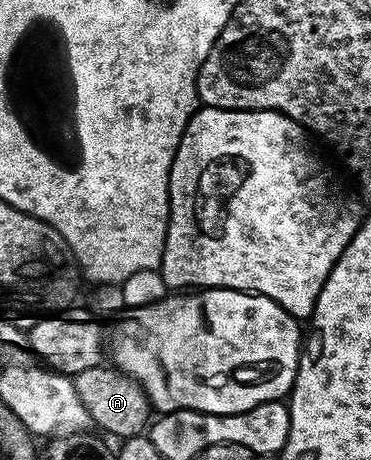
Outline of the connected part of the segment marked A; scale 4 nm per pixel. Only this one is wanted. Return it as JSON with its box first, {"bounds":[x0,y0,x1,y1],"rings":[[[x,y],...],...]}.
{"bounds":[73,363,153,439],"rings":[[[100,363],[74,374],[73,380],[77,399],[81,399],[85,411],[89,411],[92,426],[96,430],[104,429],[99,431],[104,434],[112,433],[113,436],[119,437],[118,439],[126,439],[138,437],[148,428],[153,417],[151,402],[147,400],[143,388],[120,369]]]}

